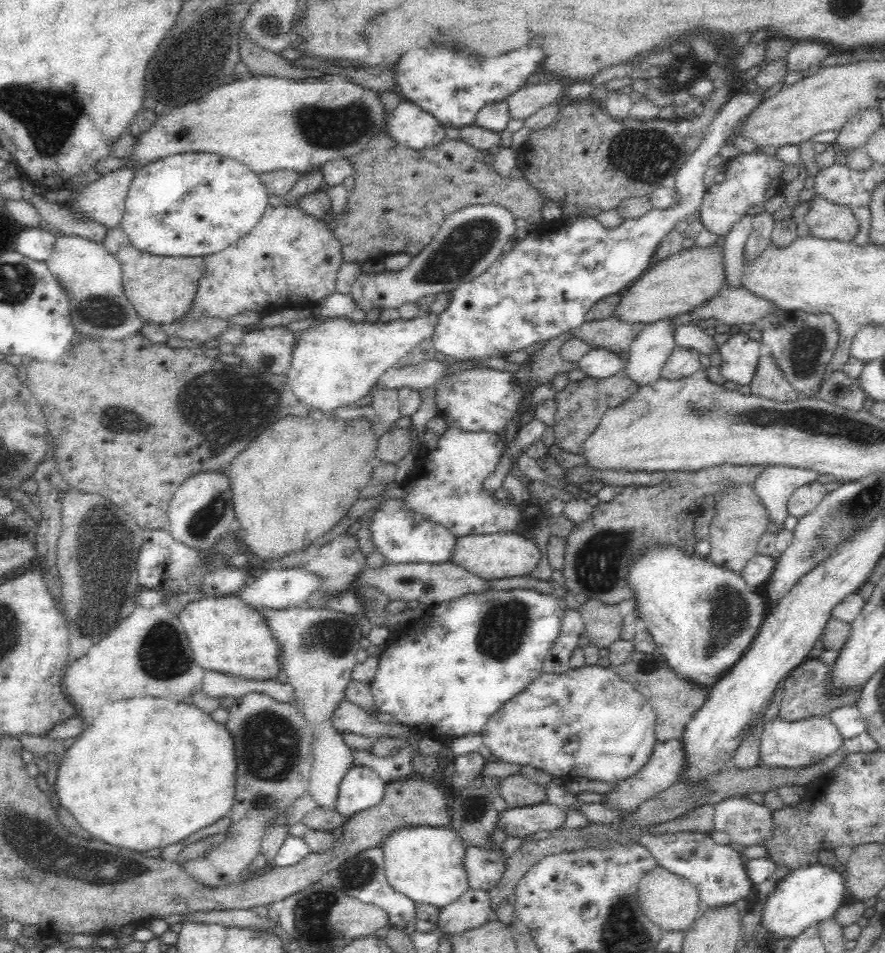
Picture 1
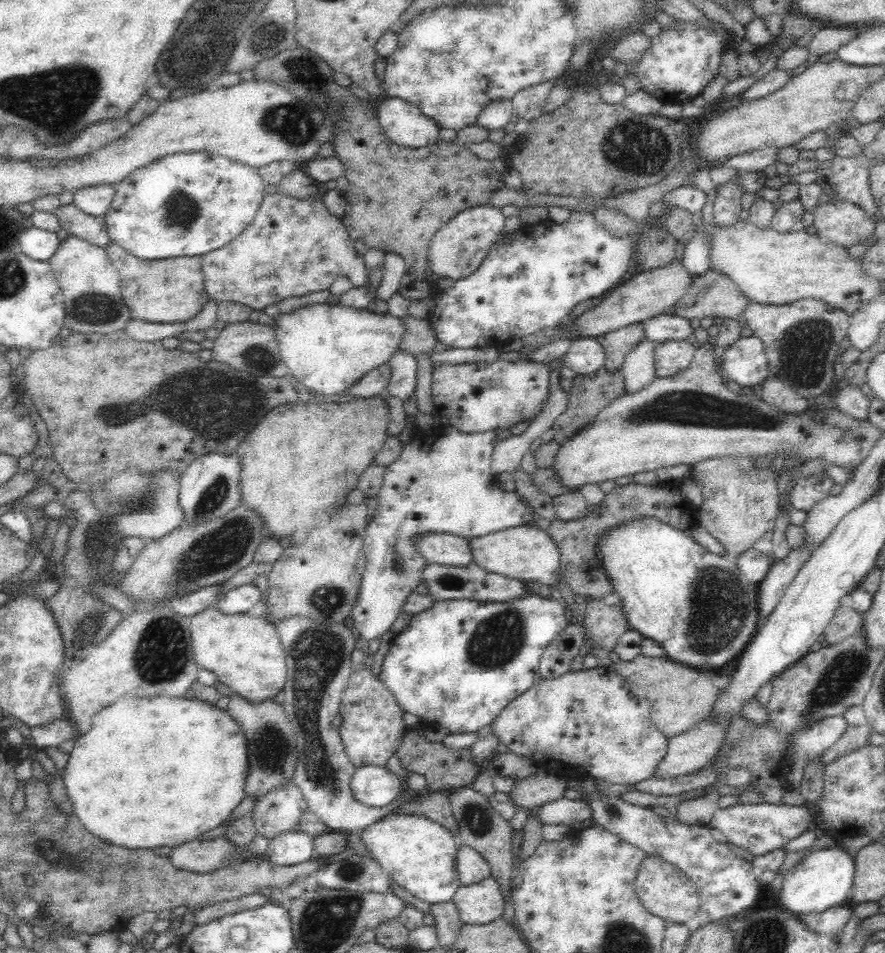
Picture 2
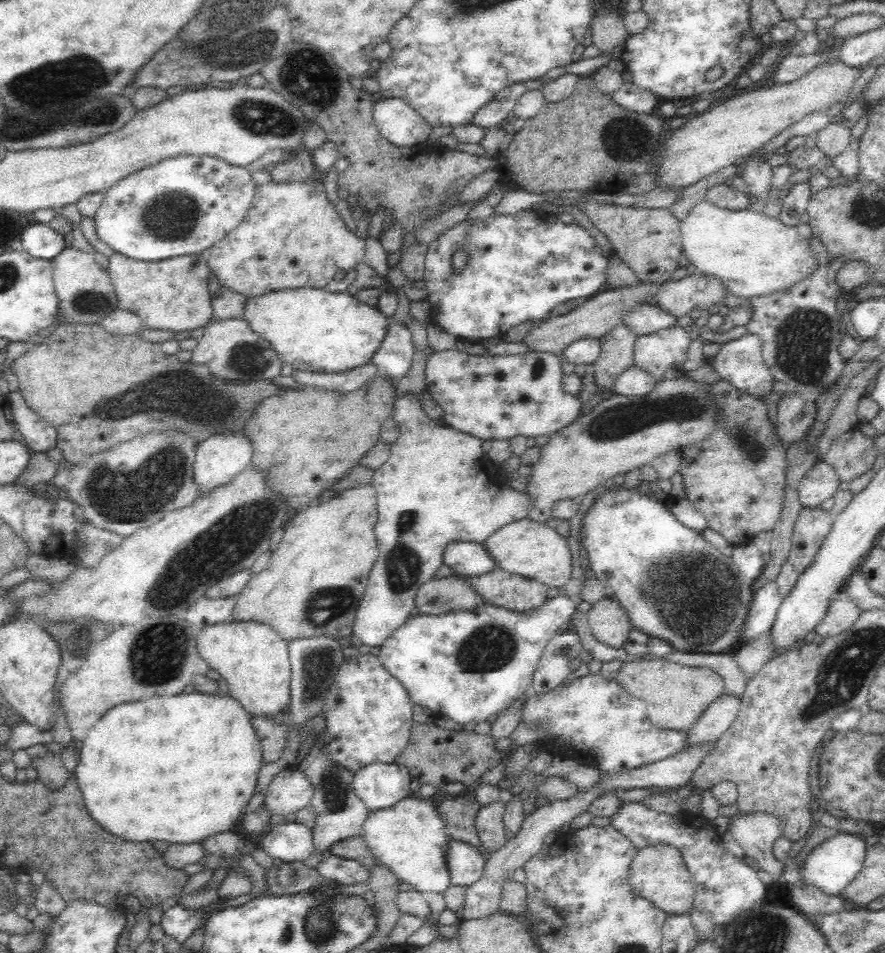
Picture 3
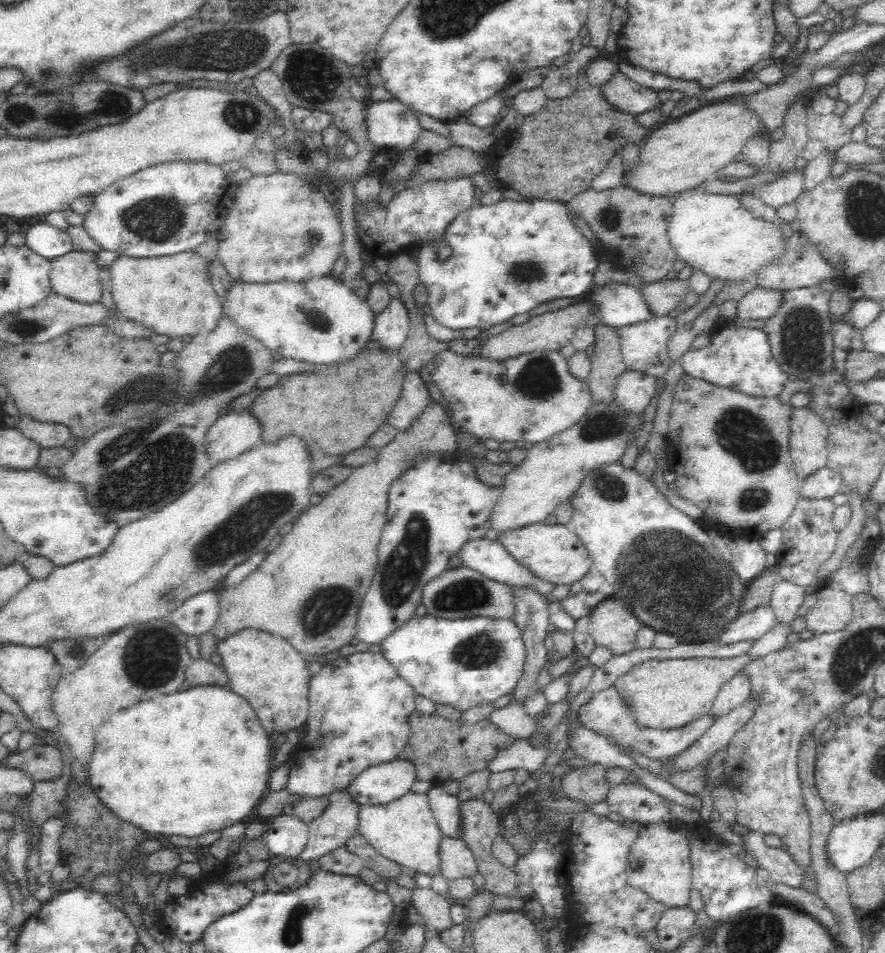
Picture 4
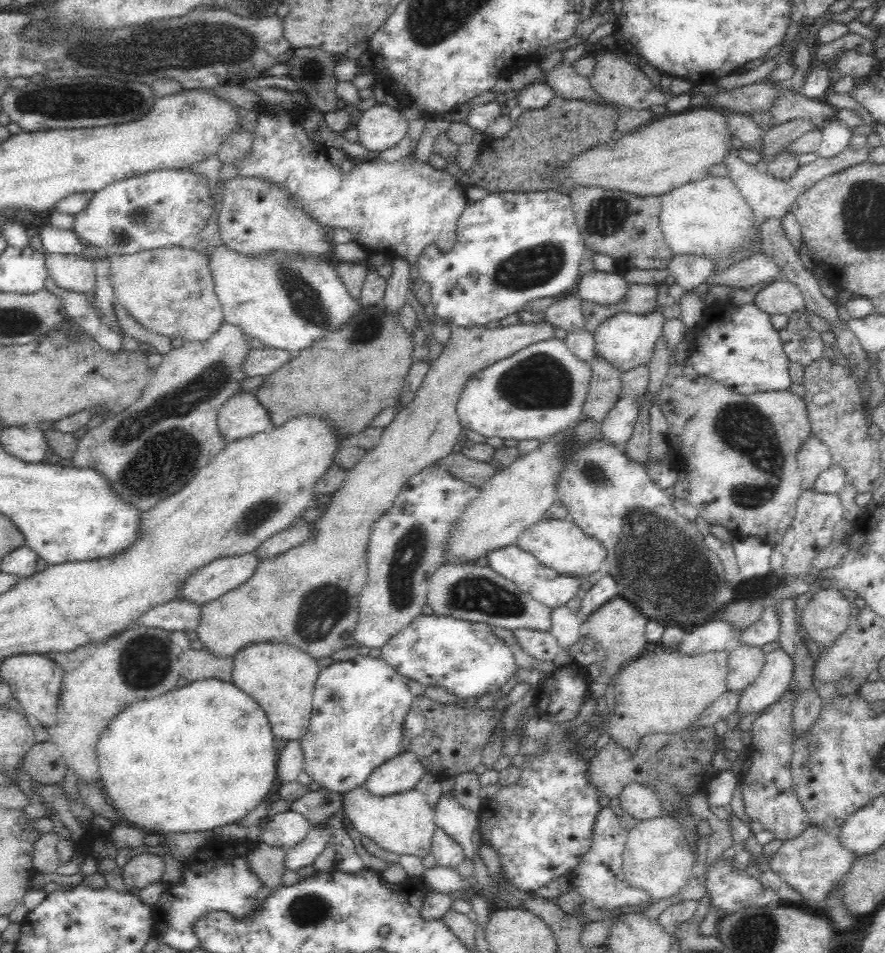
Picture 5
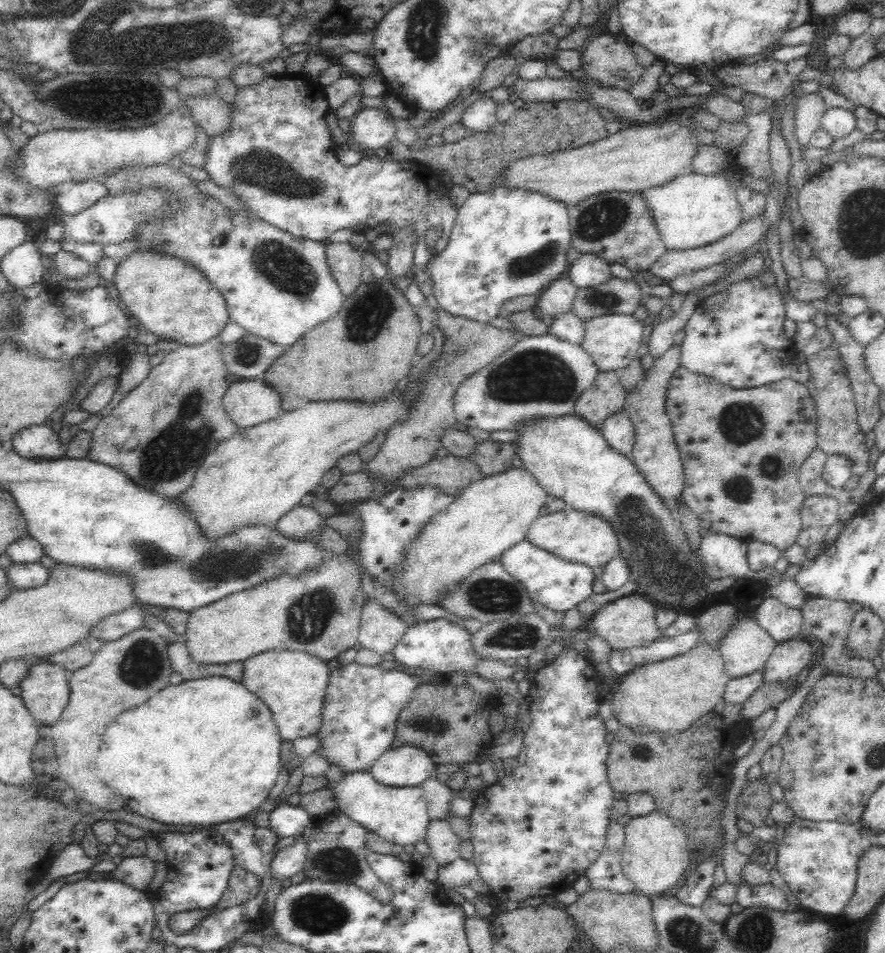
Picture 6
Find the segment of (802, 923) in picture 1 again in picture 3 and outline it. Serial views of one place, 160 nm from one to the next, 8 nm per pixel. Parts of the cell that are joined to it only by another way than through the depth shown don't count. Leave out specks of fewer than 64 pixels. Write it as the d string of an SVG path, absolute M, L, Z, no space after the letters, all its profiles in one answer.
M839 834L825 839L812 849L806 856L802 867L799 868L798 881L807 886L815 888L829 896L843 896L846 886L853 882L856 875L864 864L864 854L869 845L869 840L854 834Z

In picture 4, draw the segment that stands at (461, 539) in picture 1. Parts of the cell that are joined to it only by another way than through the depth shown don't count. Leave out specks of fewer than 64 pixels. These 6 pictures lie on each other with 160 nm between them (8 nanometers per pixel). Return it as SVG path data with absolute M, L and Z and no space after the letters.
M534 523L516 530L498 532L495 540L504 546L518 565L526 567L536 577L555 585L570 585L580 580L593 566L586 547L569 525Z

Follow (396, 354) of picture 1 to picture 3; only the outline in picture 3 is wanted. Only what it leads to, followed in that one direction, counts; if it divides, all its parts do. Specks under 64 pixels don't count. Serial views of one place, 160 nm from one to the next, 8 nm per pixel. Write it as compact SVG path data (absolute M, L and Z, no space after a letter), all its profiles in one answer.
M323 288L280 290L278 292L264 294L264 296L258 296L258 298L248 299L246 306L244 306L244 314L242 318L250 323L250 328L254 332L258 333L260 337L264 338L264 340L272 345L272 349L276 351L281 362L284 364L291 364L294 371L302 370L328 374L346 372L347 370L352 370L356 367L362 366L363 364L370 363L372 358L374 358L376 350L382 346L382 342L384 342L384 338L386 338L386 334L388 334L389 325L391 323L391 318L386 317L386 315L384 315L380 310L377 310L377 308L372 308L359 302L354 295L346 292L330 293L323 290Z

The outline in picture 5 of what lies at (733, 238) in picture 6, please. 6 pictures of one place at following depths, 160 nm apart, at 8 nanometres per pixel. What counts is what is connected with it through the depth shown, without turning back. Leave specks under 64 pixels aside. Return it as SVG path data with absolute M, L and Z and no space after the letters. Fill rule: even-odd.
M868 144L855 150L846 148L832 158L817 158L811 163L799 166L796 172L790 174L788 178L776 178L759 166L742 161L738 157L737 150L734 148L730 149L726 155L725 163L729 170L730 179L738 187L738 191L745 198L745 201L751 206L753 215L755 216L755 222L760 224L760 230L763 230L762 224L766 218L781 219L789 211L789 208L794 202L796 202L798 196L805 190L808 190L816 181L843 168L868 160L868 148ZM674 255L667 266L671 276L684 291L692 291L694 288L706 283L711 276L714 263L700 255Z

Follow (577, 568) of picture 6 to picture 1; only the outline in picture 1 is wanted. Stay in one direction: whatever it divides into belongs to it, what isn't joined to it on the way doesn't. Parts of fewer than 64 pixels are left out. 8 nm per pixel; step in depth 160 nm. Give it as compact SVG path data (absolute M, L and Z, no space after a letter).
M402 498L383 500L374 508L368 528L376 552L390 563L444 563L454 551L455 534L423 514L405 507Z

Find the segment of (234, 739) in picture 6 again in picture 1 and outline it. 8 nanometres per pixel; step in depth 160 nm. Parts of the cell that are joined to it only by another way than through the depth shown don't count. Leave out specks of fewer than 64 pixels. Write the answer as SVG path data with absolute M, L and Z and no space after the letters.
M126 698L126 700L104 706L102 714L88 728L84 726L76 741L66 749L58 768L54 791L58 796L60 806L66 807L76 823L83 830L90 832L92 838L98 838L99 841L102 840L102 842L112 846L144 853L146 850L176 844L186 836L227 817L234 803L236 768L236 754L232 735L228 733L225 725L216 723L209 714L197 706L185 704L183 701L180 704L168 702L162 698Z

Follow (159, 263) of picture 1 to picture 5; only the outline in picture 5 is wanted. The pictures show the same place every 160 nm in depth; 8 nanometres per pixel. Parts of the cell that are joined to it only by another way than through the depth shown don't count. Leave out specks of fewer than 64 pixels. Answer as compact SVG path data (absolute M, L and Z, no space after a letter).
M186 244L184 246L175 246L172 248L143 250L142 252L131 255L111 255L110 283L114 290L115 301L127 311L127 314L130 314L130 317L133 317L136 322L146 328L146 330L150 330L150 332L160 334L161 336L168 336L171 340L183 338L184 341L206 341L215 334L216 330L218 330L218 326L224 323L223 311L219 299L215 294L215 283L209 267L209 259L203 255L199 245Z

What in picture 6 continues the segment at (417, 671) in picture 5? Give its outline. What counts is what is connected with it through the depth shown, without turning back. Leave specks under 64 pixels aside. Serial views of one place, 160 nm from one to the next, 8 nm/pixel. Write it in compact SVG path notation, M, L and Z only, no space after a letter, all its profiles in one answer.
M447 618L418 620L399 638L391 653L397 664L404 666L403 669L422 669L443 678L452 672L468 677L475 675L475 670L482 661L492 659L484 658L473 648L472 637L473 634L465 626Z

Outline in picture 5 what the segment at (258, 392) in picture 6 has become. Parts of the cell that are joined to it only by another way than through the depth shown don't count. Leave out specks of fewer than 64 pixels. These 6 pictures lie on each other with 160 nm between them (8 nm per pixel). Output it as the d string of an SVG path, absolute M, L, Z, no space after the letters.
M244 391L224 403L218 414L217 426L226 444L253 437L272 427L270 416L256 395Z

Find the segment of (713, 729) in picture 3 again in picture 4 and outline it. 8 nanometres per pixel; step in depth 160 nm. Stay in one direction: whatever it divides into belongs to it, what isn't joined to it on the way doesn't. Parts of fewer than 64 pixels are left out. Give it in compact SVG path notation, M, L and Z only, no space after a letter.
M740 671L733 679L722 685L718 696L714 699L710 712L714 720L721 716L726 716L731 710L744 704L750 697L750 681L746 680L746 675Z

